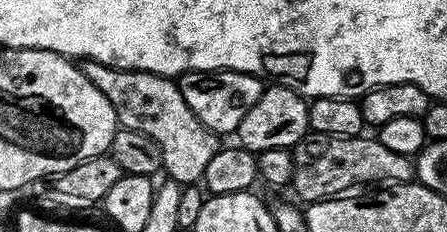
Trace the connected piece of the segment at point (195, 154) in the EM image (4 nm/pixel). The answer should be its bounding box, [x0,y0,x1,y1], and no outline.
[82,59,218,185]

